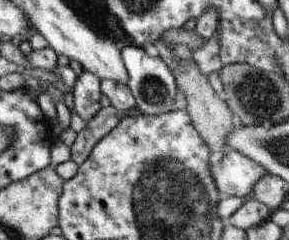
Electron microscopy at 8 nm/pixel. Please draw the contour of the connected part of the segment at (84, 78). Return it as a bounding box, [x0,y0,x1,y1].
[72,68,102,121]

